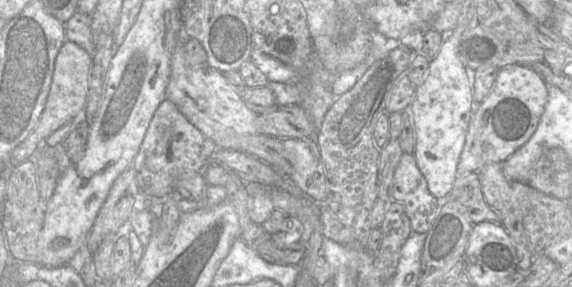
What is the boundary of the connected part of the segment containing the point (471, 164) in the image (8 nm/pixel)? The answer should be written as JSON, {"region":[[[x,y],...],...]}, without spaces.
{"region":[[[511,64],[511,65],[507,65],[507,66],[504,66],[503,68],[501,68],[490,93],[480,104],[475,104],[476,109],[469,122],[469,128],[467,131],[465,144],[464,144],[464,147],[463,147],[463,150],[462,150],[462,153],[460,155],[460,159],[459,159],[459,162],[457,165],[456,177],[462,177],[471,172],[479,173],[479,171],[486,164],[489,164],[489,163],[495,163],[495,162],[503,163],[504,161],[506,161],[522,145],[524,145],[530,139],[530,137],[533,135],[533,133],[535,132],[535,130],[539,124],[541,116],[544,112],[547,100],[548,100],[547,83],[542,78],[542,76],[539,73],[537,73],[536,71],[534,71],[532,68],[525,66],[525,65],[518,65],[518,64]]]}

